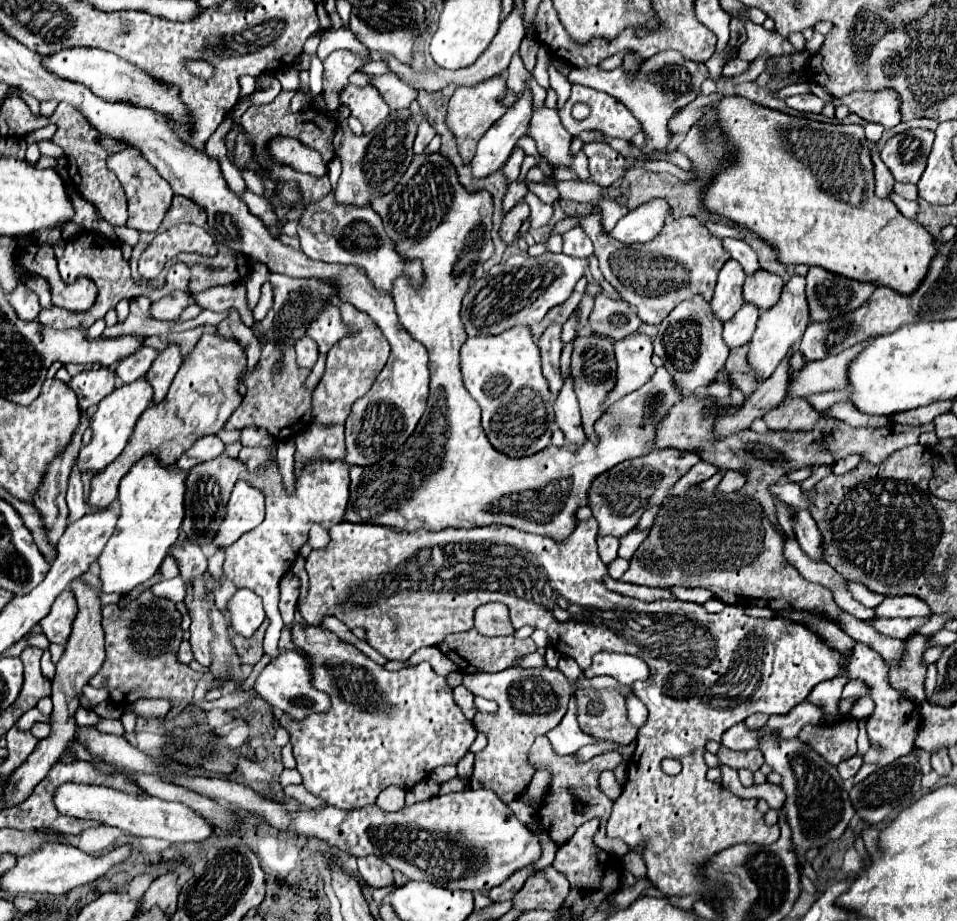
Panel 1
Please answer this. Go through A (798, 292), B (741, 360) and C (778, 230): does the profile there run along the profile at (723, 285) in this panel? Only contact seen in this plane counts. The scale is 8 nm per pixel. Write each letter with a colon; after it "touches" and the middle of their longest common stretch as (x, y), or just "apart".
A: apart
B: apart
C: apart

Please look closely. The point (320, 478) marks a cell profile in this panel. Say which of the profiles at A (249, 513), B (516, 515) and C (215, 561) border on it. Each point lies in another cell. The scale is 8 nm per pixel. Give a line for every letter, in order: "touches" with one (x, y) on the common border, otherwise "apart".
A: touches (264, 505)
B: touches (349, 491)
C: touches (223, 563)

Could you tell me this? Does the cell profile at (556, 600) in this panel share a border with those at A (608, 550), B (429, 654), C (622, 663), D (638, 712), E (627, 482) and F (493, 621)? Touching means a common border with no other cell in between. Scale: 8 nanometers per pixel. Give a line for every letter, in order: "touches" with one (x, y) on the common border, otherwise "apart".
A: touches (599, 553)
B: touches (421, 647)
C: touches (623, 652)
D: touches (644, 705)
E: touches (598, 524)
F: touches (494, 602)

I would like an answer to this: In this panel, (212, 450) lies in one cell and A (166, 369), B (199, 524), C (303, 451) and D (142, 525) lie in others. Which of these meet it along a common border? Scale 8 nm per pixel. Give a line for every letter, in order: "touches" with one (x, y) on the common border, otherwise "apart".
A: apart
B: touches (205, 461)
C: apart
D: touches (181, 468)

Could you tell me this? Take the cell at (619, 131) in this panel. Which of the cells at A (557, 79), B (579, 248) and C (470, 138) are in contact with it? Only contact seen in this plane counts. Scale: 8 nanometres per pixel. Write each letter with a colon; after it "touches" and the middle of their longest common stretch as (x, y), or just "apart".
A: touches (567, 99)
B: apart
C: apart

